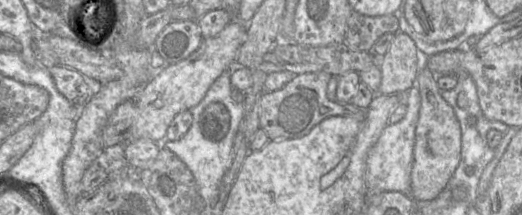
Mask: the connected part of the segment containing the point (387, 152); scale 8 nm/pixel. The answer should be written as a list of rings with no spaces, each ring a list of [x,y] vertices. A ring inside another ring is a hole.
[[[413,85],[407,93],[395,93],[401,97],[401,102],[407,105],[407,112],[402,120],[396,124],[388,124],[378,141],[370,149],[365,170],[365,191],[372,193],[381,193],[388,191],[401,192],[411,197],[411,171],[414,161],[415,130],[419,119],[419,110],[421,107],[420,91],[416,85]]]

